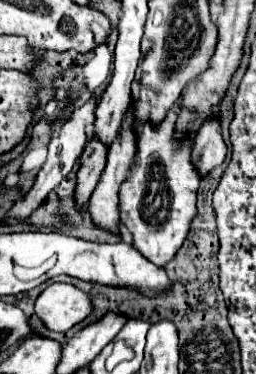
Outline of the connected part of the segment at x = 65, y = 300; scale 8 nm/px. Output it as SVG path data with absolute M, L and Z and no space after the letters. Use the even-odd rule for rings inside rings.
M54 282L36 300L34 312L48 330L66 332L92 310L90 298L72 284Z

